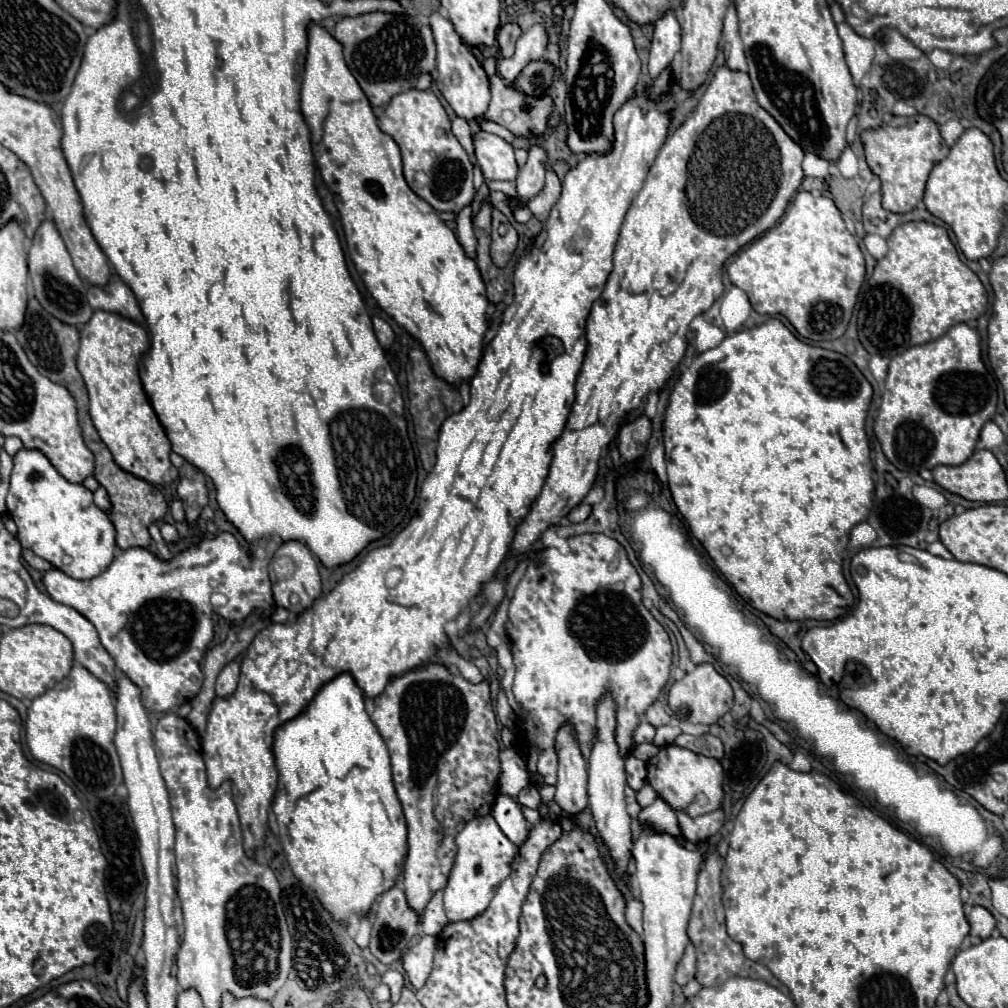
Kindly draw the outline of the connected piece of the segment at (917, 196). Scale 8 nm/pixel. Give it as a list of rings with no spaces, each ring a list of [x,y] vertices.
[[[926,115],[894,117],[884,127],[864,131],[862,141],[868,165],[882,181],[882,207],[892,213],[908,213],[922,201],[932,167],[948,155],[938,125]]]

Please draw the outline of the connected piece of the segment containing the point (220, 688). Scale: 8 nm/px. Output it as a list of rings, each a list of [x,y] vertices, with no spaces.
[[[230,661],[218,675],[216,679],[216,695],[218,697],[228,697],[228,693],[232,693],[232,689],[236,689],[236,681],[240,677],[240,663],[238,661]]]

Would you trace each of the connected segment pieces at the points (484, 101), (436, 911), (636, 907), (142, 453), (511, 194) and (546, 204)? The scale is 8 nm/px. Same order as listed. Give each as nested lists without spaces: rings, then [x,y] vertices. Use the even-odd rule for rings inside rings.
[[[432,13],[430,15],[430,27],[436,39],[436,47],[438,47],[438,55],[436,55],[436,65],[438,65],[438,89],[444,95],[444,99],[450,103],[450,107],[456,111],[458,117],[464,117],[468,121],[480,117],[490,103],[490,83],[488,83],[488,75],[484,73],[480,61],[474,57],[472,47],[464,45],[462,37],[456,35],[454,25],[450,23],[450,19],[446,19],[440,13]],[[452,73],[458,73],[460,81],[454,85],[452,83]]]
[[[436,891],[432,895],[432,899],[428,901],[428,905],[424,907],[420,929],[422,929],[422,933],[436,937],[440,933],[440,929],[444,929],[446,923],[448,923],[448,917],[442,907],[442,891]]]
[[[634,895],[626,901],[626,921],[638,935],[642,935],[642,903]]]
[[[98,309],[80,331],[78,371],[90,395],[90,417],[114,461],[152,485],[166,485],[178,481],[178,469],[170,463],[170,441],[138,375],[138,359],[144,349],[148,349],[148,333],[140,323]]]
[[[489,181],[487,185],[490,191],[501,191],[508,198],[515,198],[517,195],[515,181]]]
[[[548,169],[544,189],[542,189],[536,197],[532,197],[526,205],[528,205],[528,209],[532,211],[532,215],[534,215],[540,223],[546,223],[546,219],[548,219],[548,215],[550,215],[550,209],[552,209],[552,207],[556,205],[556,201],[560,199],[560,193],[562,193],[562,189],[560,189],[560,179],[556,177],[556,173],[554,173],[552,169]]]

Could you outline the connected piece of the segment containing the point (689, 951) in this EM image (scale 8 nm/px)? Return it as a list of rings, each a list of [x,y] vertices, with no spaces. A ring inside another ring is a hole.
[[[690,943],[676,969],[676,983],[686,985],[690,979],[694,979],[694,975],[696,975],[696,951],[694,951],[694,945]]]

